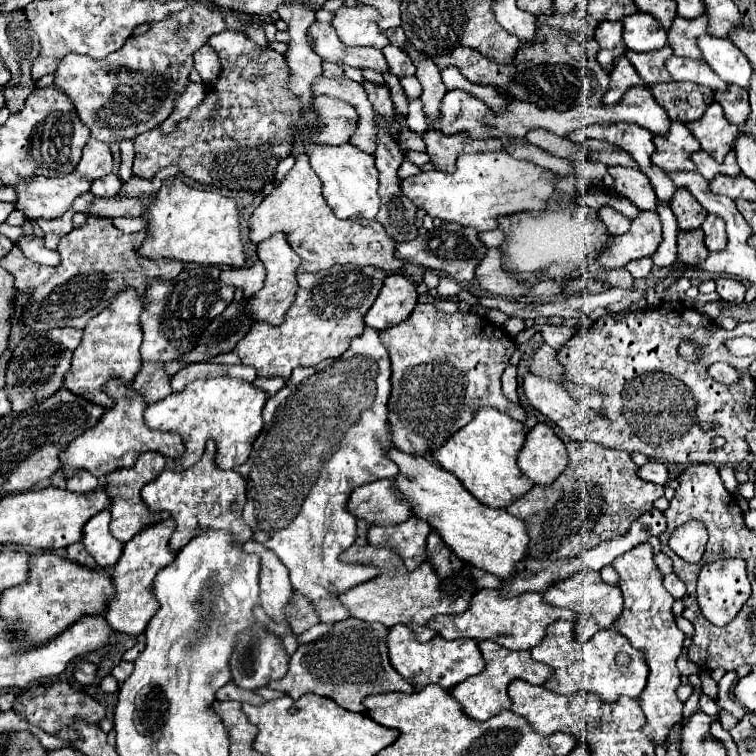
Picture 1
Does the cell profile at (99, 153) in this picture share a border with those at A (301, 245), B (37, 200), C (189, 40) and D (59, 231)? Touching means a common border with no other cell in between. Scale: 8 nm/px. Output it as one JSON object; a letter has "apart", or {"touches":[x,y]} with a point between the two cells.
{"A":"apart","B":{"touches":[83,175]},"C":{"touches":[100,140]},"D":"apart"}

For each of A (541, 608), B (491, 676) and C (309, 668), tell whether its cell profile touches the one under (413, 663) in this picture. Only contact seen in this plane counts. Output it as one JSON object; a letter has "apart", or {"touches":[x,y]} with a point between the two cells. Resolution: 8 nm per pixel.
{"A":{"touches":[457,638]},"B":{"touches":[473,674]},"C":{"touches":[393,666]}}

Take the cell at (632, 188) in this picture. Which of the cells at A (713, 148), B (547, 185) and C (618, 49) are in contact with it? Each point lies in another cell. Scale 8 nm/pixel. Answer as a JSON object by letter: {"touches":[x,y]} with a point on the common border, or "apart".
{"A":"apart","B":"apart","C":"apart"}

